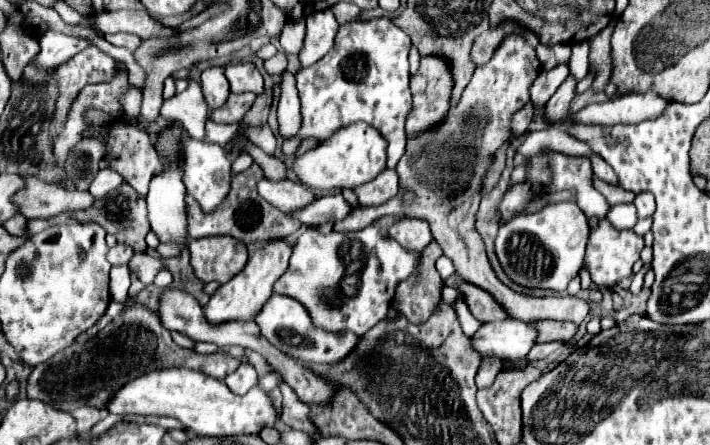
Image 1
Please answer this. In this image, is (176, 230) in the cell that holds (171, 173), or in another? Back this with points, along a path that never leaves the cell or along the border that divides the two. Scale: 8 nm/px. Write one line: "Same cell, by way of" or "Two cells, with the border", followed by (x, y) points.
Same cell, by way of (172, 202)

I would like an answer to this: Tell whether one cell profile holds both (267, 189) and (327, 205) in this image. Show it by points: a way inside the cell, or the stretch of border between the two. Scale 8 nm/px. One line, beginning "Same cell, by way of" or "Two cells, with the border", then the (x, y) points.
Two cells, with the border (290, 213), (291, 211), (301, 210), (301, 207), (309, 206), (309, 203), (315, 202), (317, 198)

